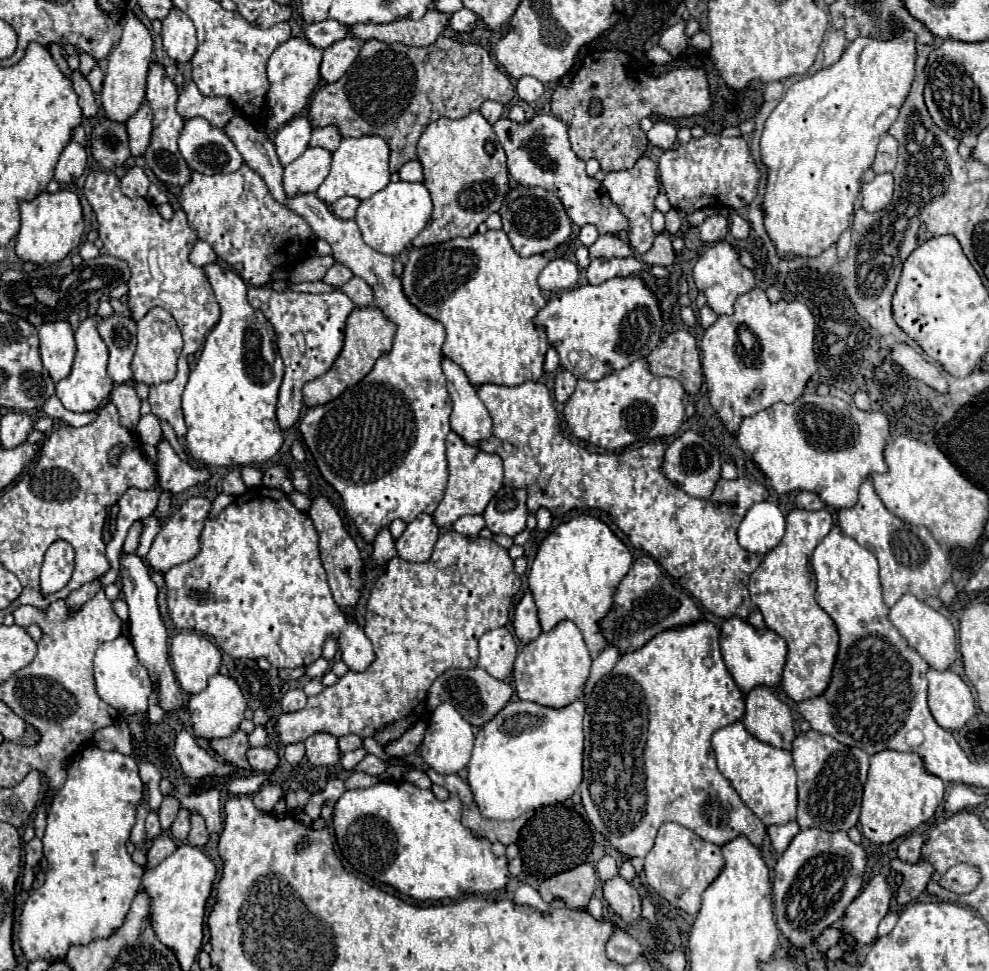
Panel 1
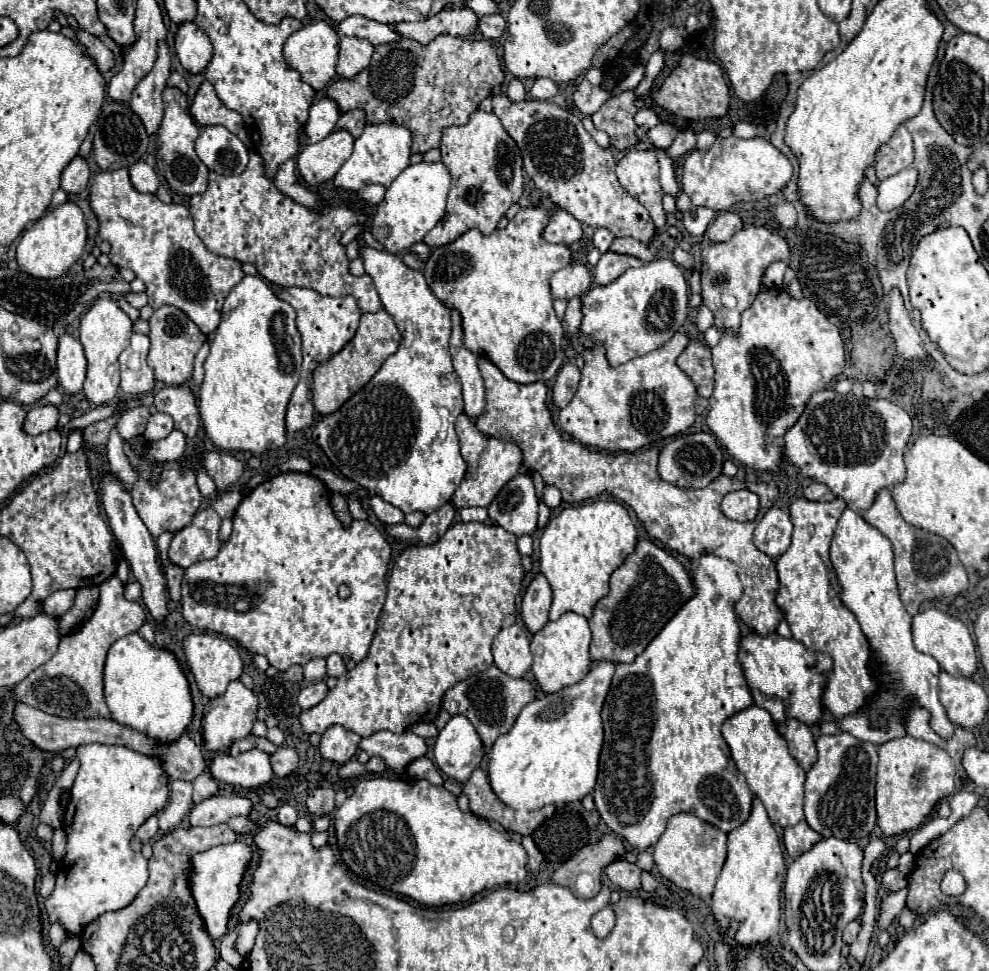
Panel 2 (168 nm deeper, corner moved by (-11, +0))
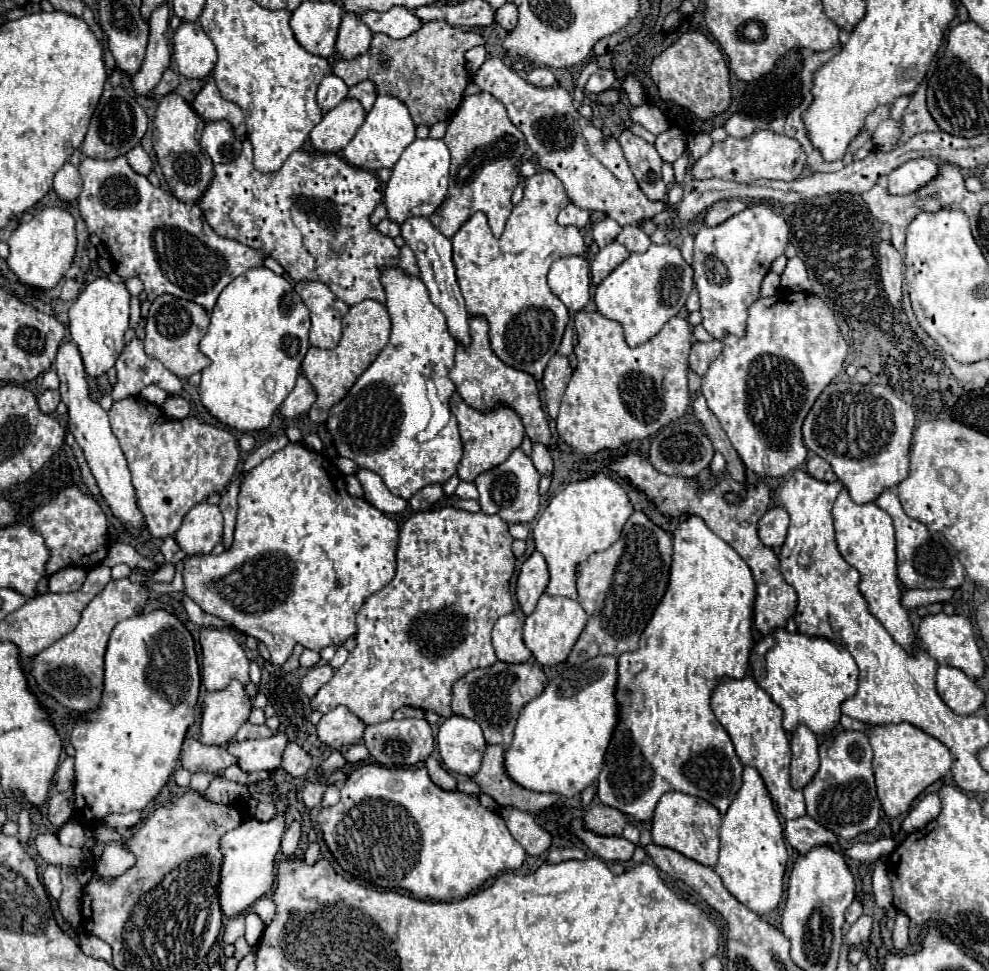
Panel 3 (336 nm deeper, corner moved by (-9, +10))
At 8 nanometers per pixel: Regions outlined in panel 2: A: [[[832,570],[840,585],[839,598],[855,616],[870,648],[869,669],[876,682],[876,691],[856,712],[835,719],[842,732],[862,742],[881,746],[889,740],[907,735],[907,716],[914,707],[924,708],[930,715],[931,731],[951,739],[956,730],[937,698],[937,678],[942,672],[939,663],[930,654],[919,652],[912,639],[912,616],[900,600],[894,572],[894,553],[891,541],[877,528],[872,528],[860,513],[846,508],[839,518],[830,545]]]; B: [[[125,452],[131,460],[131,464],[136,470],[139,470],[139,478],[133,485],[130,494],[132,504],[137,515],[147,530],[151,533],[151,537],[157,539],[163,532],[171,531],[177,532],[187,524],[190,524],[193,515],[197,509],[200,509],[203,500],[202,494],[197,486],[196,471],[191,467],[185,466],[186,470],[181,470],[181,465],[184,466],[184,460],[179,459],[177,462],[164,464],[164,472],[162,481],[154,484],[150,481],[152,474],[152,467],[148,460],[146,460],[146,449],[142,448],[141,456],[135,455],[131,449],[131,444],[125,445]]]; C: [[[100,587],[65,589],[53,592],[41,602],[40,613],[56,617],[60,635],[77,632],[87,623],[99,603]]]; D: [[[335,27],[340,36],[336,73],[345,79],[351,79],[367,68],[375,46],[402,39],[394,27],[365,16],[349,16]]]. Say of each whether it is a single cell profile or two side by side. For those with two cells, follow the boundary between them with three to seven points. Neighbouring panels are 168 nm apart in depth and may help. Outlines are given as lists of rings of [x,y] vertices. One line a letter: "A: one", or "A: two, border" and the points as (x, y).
A: one
B: one
C: two, border (76, 589), (69, 609), (56, 617)
D: two, border (340, 37), (344, 35), (361, 37), (366, 39), (373, 47)

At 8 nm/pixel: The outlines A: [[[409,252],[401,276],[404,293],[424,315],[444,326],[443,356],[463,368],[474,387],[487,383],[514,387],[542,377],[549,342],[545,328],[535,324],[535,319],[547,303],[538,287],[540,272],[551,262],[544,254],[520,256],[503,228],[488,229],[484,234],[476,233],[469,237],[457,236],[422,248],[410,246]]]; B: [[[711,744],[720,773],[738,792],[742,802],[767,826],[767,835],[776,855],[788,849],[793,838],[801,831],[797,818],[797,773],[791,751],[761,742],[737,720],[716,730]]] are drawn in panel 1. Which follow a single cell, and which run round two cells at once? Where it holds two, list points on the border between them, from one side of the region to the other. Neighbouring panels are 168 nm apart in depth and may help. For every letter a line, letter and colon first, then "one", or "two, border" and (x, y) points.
A: one
B: two, border (794, 821), (790, 820), (767, 827)

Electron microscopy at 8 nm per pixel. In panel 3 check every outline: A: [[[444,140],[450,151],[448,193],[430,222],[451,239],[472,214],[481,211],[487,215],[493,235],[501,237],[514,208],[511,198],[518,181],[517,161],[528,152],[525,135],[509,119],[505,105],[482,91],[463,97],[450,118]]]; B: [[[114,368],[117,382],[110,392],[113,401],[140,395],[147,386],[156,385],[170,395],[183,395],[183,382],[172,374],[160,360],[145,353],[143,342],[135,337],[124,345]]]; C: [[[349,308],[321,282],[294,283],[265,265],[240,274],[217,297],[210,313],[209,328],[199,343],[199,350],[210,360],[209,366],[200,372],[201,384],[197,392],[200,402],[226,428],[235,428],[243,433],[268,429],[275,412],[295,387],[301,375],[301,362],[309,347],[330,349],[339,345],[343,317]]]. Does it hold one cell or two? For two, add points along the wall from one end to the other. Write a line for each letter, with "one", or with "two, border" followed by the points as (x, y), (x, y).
A: one
B: one
C: two, border (294, 283), (294, 290), (309, 313), (308, 342), (310, 345)

